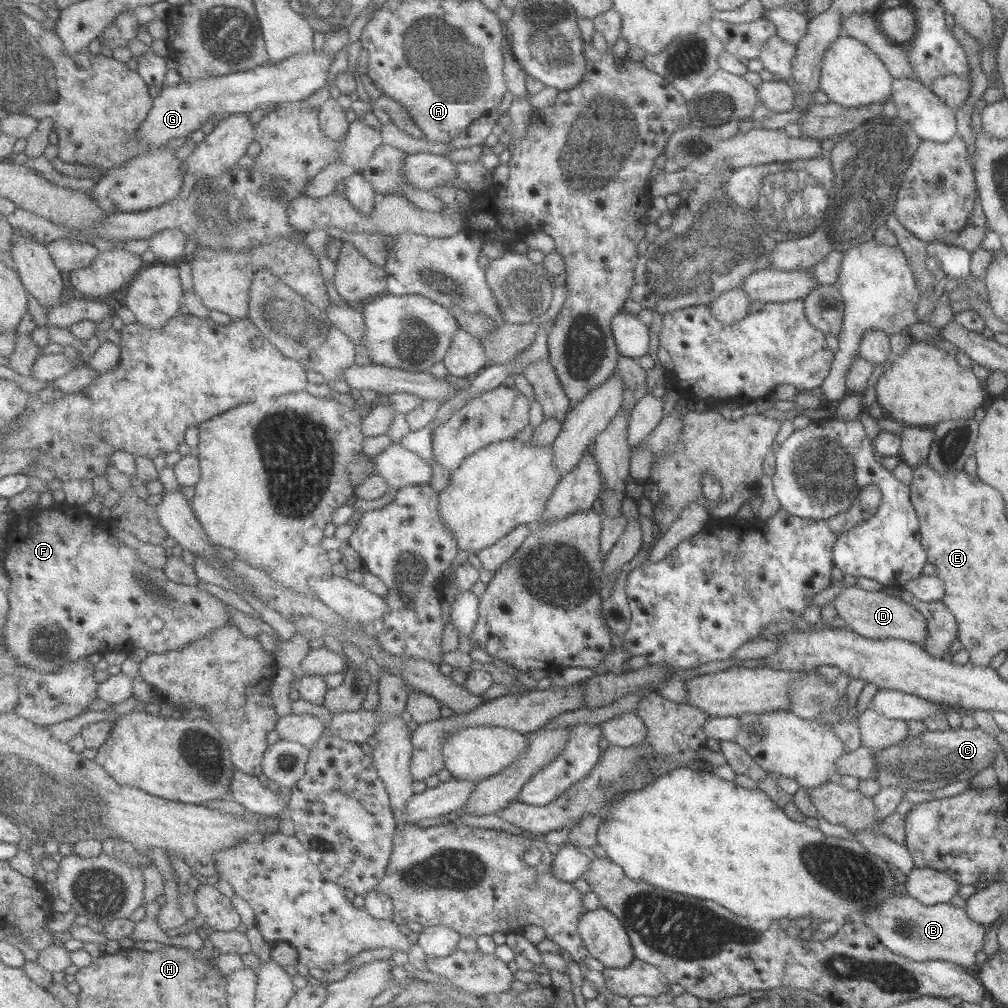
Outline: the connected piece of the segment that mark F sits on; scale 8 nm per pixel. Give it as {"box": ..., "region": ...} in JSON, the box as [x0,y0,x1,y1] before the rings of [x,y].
{"box":[3,503,232,673],"region":[[[68,503],[43,509],[39,505],[29,507],[22,513],[11,516],[10,527],[6,531],[7,546],[3,567],[11,579],[8,594],[12,605],[9,612],[8,627],[5,628],[5,649],[9,649],[9,655],[21,661],[21,665],[29,666],[29,669],[41,670],[43,673],[55,673],[67,665],[67,663],[79,661],[92,654],[106,654],[108,652],[121,652],[127,655],[135,650],[144,649],[148,654],[161,654],[163,652],[183,649],[197,640],[207,637],[209,633],[227,627],[232,622],[228,604],[221,602],[217,596],[199,588],[199,585],[177,584],[169,580],[166,569],[149,566],[139,554],[136,548],[127,546],[117,535],[110,531],[103,532],[101,526],[95,524],[98,516],[94,516],[80,508],[70,506]]]}

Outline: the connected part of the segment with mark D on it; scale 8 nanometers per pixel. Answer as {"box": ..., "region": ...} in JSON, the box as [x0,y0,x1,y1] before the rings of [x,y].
{"box":[830,585,927,645],"region":[[[857,585],[841,588],[841,590],[835,594],[835,598],[831,600],[830,604],[837,613],[836,617],[839,617],[845,622],[845,628],[850,629],[863,638],[895,638],[922,645],[927,636],[927,624],[925,623],[925,618],[919,612],[915,611],[911,605],[903,602],[899,597],[888,596],[881,591],[867,592],[867,590],[862,590]]]}

